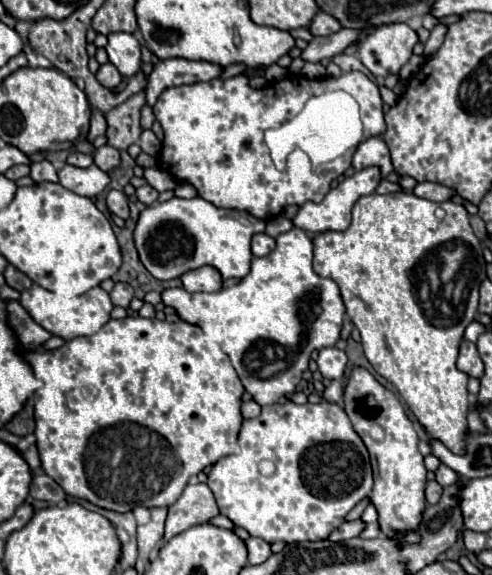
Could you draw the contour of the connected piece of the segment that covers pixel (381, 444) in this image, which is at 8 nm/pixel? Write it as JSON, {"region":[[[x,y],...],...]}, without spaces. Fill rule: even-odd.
{"region":[[[354,367],[344,387],[344,411],[348,413],[354,431],[362,437],[370,453],[370,463],[374,471],[374,489],[370,499],[378,509],[382,533],[394,537],[394,529],[418,529],[418,521],[422,521],[422,509],[426,507],[426,467],[424,457],[418,451],[418,435],[414,429],[414,421],[406,415],[404,403],[392,389],[386,389],[382,383],[378,383],[368,369]],[[374,427],[382,429],[382,439],[374,439],[370,435]]]}

